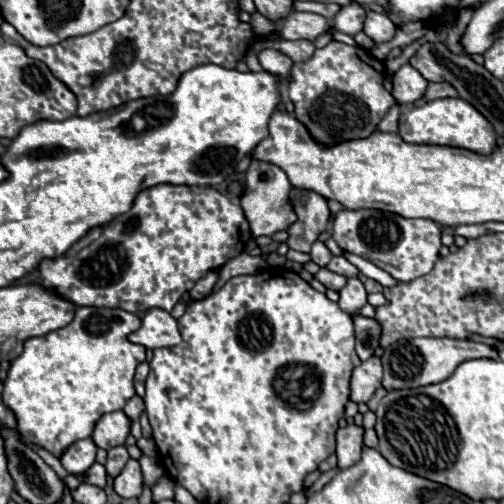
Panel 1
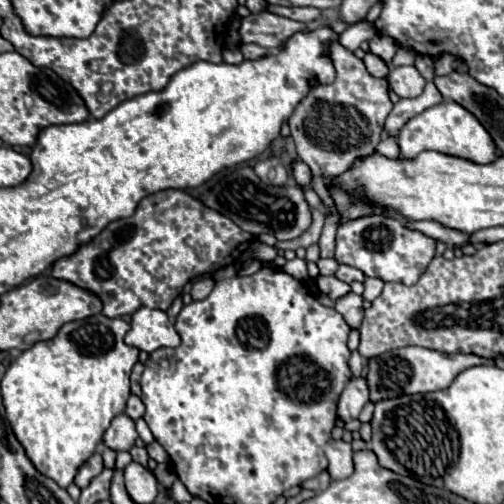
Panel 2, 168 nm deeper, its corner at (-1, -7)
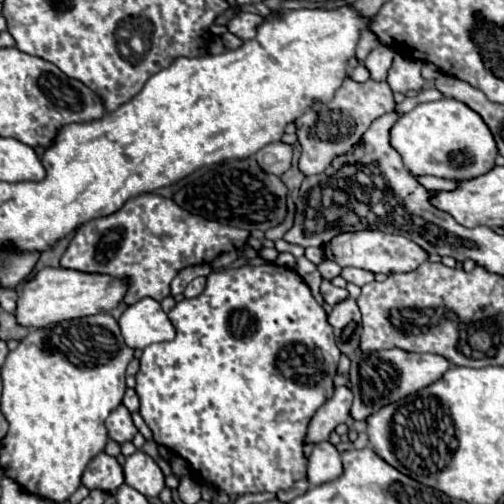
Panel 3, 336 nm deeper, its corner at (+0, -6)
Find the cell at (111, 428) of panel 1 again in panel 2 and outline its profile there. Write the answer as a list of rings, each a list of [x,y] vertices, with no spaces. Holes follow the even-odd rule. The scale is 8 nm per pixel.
[[[118,415],[112,419],[112,425],[104,431],[102,443],[112,451],[128,451],[134,445],[136,437],[138,433],[134,421],[128,415]]]

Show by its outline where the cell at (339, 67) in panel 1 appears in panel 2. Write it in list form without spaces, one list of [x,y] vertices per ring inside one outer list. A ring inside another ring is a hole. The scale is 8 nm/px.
[[[334,41],[330,43],[330,47],[326,47],[326,55],[330,57],[336,69],[336,81],[332,85],[320,85],[316,77],[312,77],[310,81],[312,89],[292,111],[288,125],[296,143],[298,157],[312,169],[314,175],[312,189],[320,195],[324,203],[326,223],[324,223],[322,237],[318,241],[320,257],[334,257],[334,235],[340,219],[338,219],[336,203],[328,193],[324,179],[348,171],[358,157],[376,151],[376,145],[380,143],[384,131],[384,121],[394,105],[388,97],[388,81],[372,77],[364,61],[358,59],[352,51],[344,49],[340,43]]]

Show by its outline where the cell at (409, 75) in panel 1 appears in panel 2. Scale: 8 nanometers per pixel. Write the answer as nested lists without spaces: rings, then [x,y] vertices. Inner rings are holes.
[[[394,67],[388,75],[388,81],[394,93],[400,97],[418,97],[426,85],[426,79],[416,67]]]

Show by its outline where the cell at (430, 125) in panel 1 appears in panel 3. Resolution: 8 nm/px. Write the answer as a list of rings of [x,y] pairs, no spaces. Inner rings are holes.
[[[453,98],[417,104],[411,112],[397,118],[389,140],[413,176],[431,174],[453,182],[465,182],[487,174],[495,166],[497,156],[497,144],[483,118]]]

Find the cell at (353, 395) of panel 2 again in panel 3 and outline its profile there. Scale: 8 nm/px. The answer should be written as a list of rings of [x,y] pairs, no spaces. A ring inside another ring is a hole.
[[[339,386],[335,394],[317,410],[317,414],[309,422],[309,430],[305,434],[305,444],[317,444],[329,438],[329,434],[335,430],[337,424],[345,422],[349,418],[353,394],[349,388]]]

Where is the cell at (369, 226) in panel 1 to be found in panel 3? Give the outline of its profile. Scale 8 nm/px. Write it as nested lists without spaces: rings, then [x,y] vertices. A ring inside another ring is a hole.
[[[361,230],[361,232],[343,232],[335,236],[331,242],[325,244],[325,258],[337,262],[341,268],[353,266],[353,268],[363,268],[371,272],[383,272],[383,274],[393,274],[393,272],[411,272],[419,264],[427,260],[425,250],[417,246],[413,240],[405,236],[393,236],[377,230]]]

